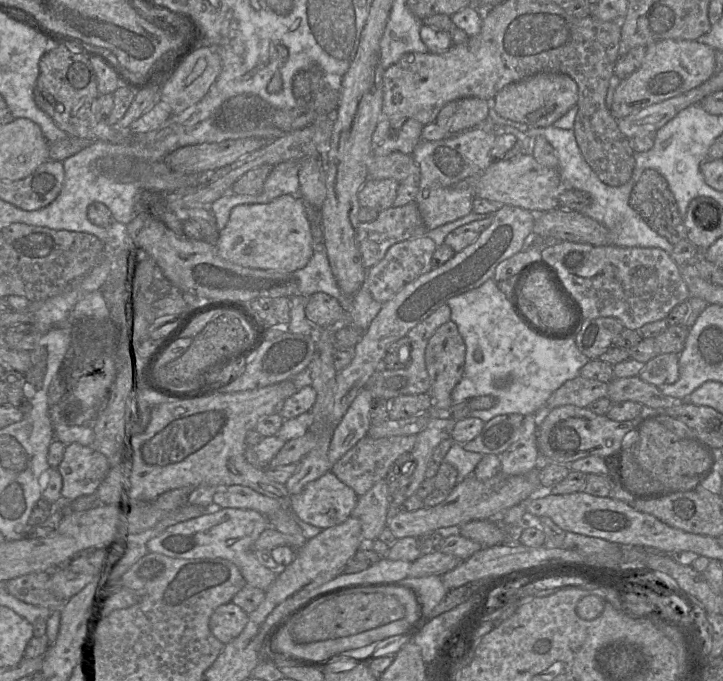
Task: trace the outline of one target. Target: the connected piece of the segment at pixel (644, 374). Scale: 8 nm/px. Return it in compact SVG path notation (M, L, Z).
M658 354L645 363L639 377L657 387L672 384L679 378L679 354Z

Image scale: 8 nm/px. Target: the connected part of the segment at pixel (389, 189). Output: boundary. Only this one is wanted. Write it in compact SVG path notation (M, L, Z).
M368 179L358 191L359 204L378 212L387 210L393 205L398 187L399 182L393 179Z

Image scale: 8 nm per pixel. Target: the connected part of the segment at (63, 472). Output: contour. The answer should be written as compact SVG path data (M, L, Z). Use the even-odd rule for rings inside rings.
M65 445L62 461L57 467L61 476L61 498L70 502L95 493L102 473L96 453L90 446Z

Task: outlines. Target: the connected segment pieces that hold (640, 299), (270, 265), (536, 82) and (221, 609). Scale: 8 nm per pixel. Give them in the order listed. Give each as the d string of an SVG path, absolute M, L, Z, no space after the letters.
M558 241L542 248L538 255L559 274L564 286L580 304L585 319L601 317L617 319L626 329L639 330L645 324L665 319L678 304L690 297L679 266L660 248L593 246L570 241Z
M284 195L269 203L234 207L226 226L219 232L216 247L220 256L248 268L293 273L306 266L313 255L313 237L306 216L306 204L300 195Z
M540 73L505 86L495 95L494 108L503 118L533 128L543 128L552 126L576 105L577 99L577 84L570 76L562 73Z
M229 602L219 606L211 615L209 628L224 645L235 639L249 621L247 614L238 605Z

